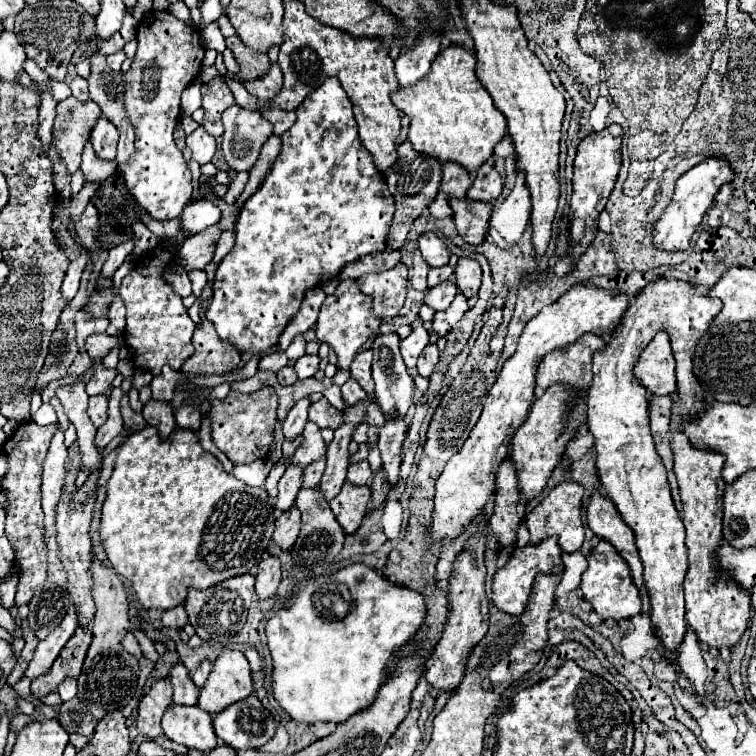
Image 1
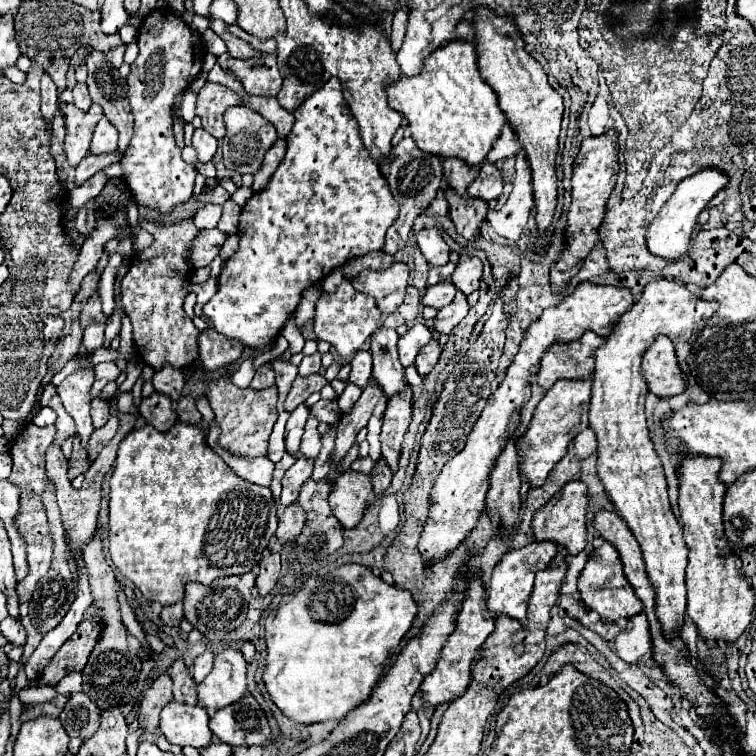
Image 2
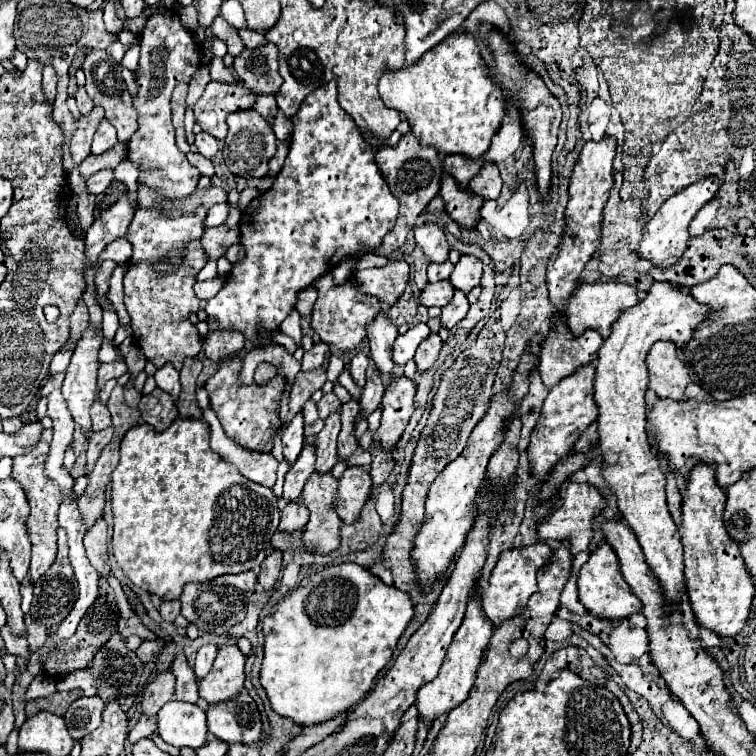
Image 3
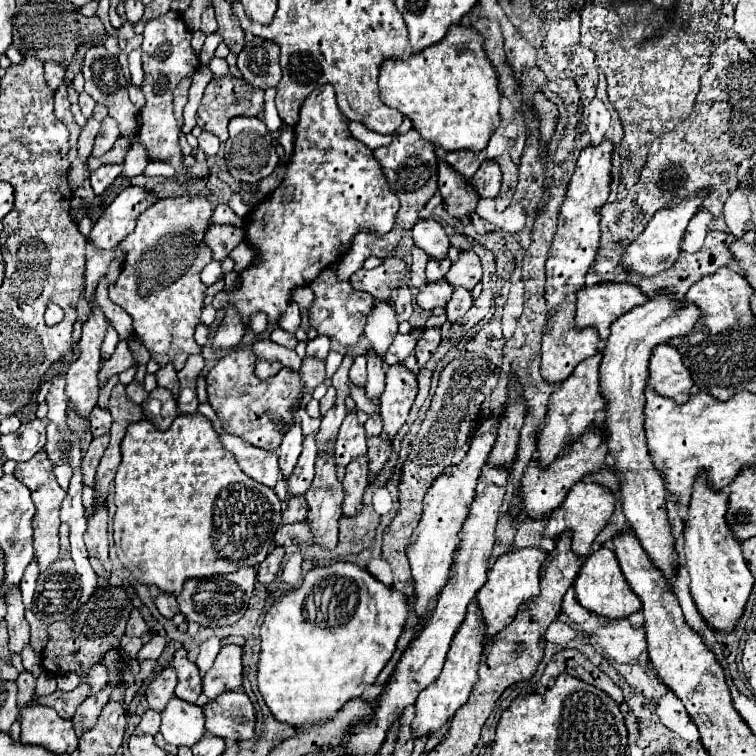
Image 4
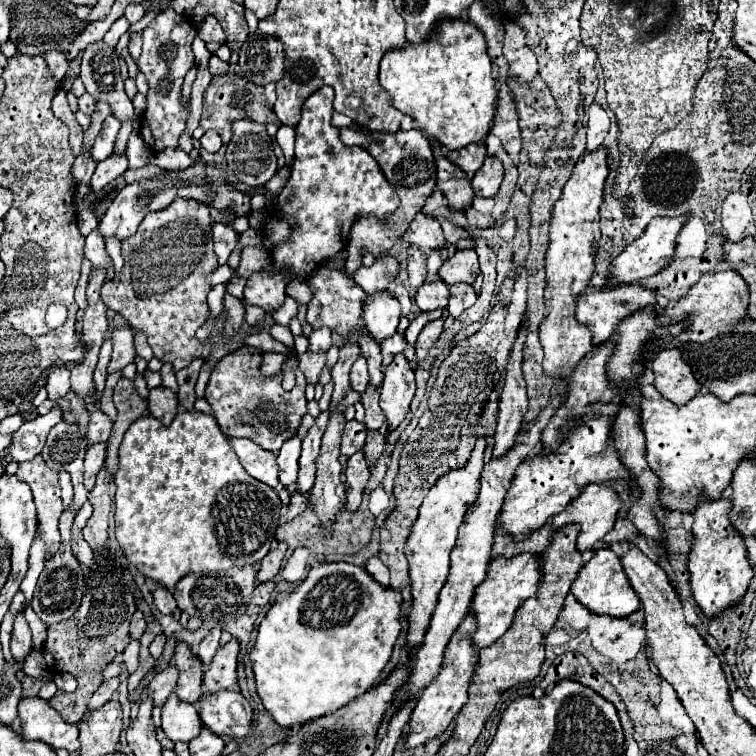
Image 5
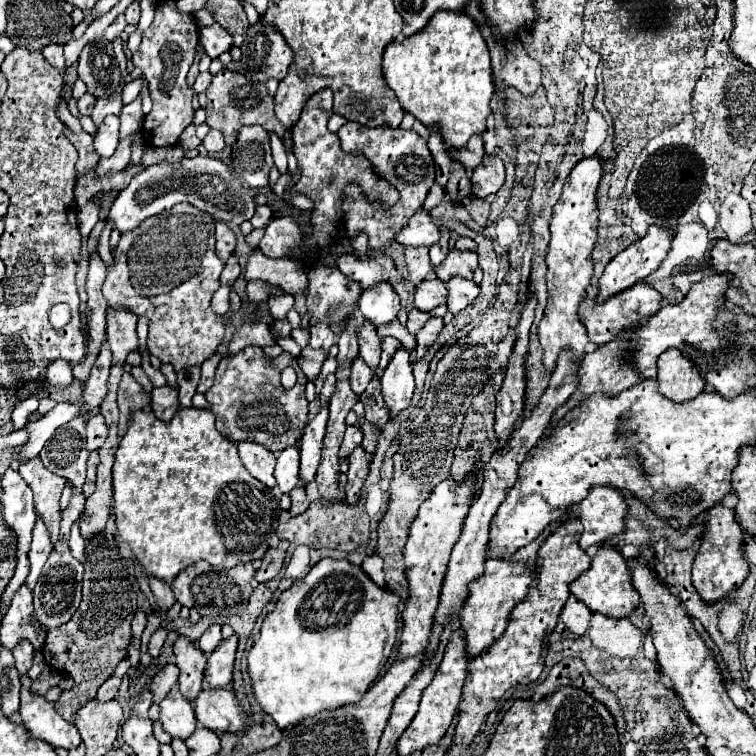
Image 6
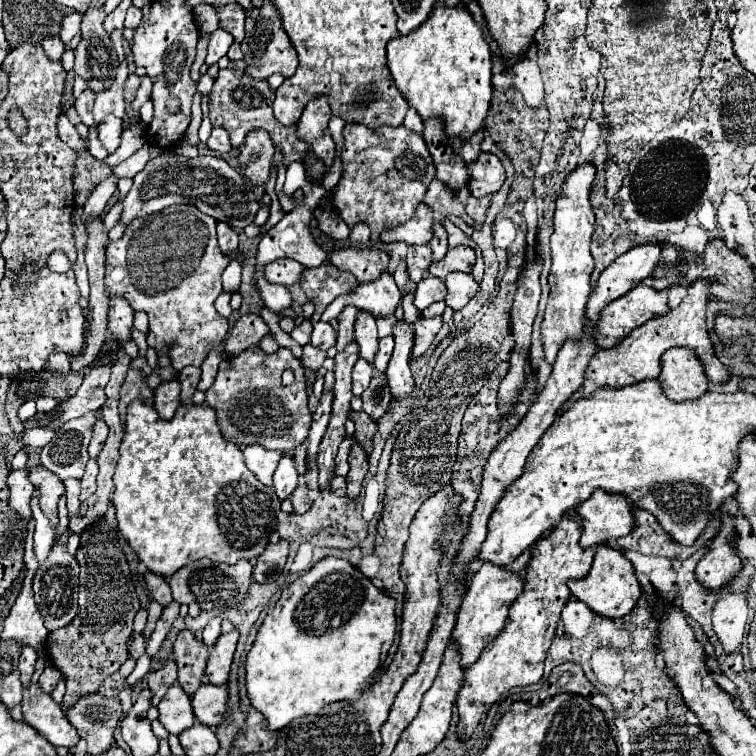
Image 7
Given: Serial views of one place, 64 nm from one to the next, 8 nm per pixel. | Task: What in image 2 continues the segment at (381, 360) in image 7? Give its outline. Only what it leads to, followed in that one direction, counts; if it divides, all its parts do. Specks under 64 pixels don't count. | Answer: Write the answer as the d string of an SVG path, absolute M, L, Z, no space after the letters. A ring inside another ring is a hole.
M416 324L412 326L400 340L398 340L398 358L402 362L402 366L410 366L414 364L416 352L428 344L428 340L432 338L432 332L428 330L426 324Z

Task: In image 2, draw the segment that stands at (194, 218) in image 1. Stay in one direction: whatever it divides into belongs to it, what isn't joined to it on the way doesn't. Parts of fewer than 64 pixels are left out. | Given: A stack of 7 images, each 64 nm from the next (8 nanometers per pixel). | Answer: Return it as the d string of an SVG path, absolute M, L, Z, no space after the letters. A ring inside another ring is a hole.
M206 204L204 208L200 208L200 210L192 216L192 220L194 220L194 224L196 224L200 230L204 230L204 228L216 228L220 216L222 216L222 206Z

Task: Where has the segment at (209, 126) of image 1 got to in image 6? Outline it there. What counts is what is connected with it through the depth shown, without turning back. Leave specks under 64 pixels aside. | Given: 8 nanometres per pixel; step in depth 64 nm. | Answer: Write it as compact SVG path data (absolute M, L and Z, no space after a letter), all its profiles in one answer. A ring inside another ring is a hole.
M220 70L210 88L206 90L206 96L208 96L208 108L206 108L206 124L210 128L216 128L220 132L224 132L226 136L226 144L232 146L236 144L236 138L238 138L238 132L242 126L246 124L260 124L264 126L268 132L276 134L278 138L284 138L284 134L288 132L286 126L282 126L276 116L274 116L274 102L272 102L272 96L268 94L266 90L266 84L262 82L252 82L248 80L244 74L238 74L238 72L232 72L232 70Z

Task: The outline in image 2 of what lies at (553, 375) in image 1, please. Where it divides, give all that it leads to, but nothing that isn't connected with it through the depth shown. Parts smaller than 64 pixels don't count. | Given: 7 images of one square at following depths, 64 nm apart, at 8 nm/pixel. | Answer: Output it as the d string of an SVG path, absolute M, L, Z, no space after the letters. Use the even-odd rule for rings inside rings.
M586 332L576 342L554 342L542 356L538 384L548 390L562 378L588 378L594 370L594 352L602 342L604 338L594 332Z

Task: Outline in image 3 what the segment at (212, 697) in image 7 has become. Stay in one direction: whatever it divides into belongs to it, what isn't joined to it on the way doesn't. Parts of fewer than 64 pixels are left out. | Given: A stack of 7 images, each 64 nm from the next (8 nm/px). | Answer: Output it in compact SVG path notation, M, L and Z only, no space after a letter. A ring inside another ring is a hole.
M240 692L232 700L210 704L206 710L208 730L224 742L258 742L262 734L260 714L248 692Z

